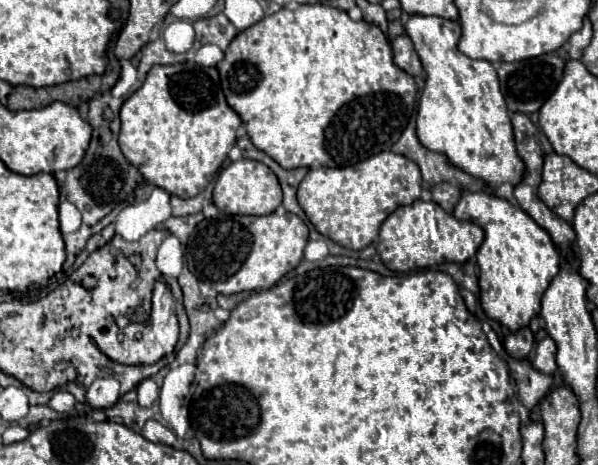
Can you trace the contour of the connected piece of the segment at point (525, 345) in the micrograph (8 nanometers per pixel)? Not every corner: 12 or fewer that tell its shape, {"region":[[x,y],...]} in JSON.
{"region":[[529,328],[505,338],[505,350],[519,360],[531,356],[535,340]]}

